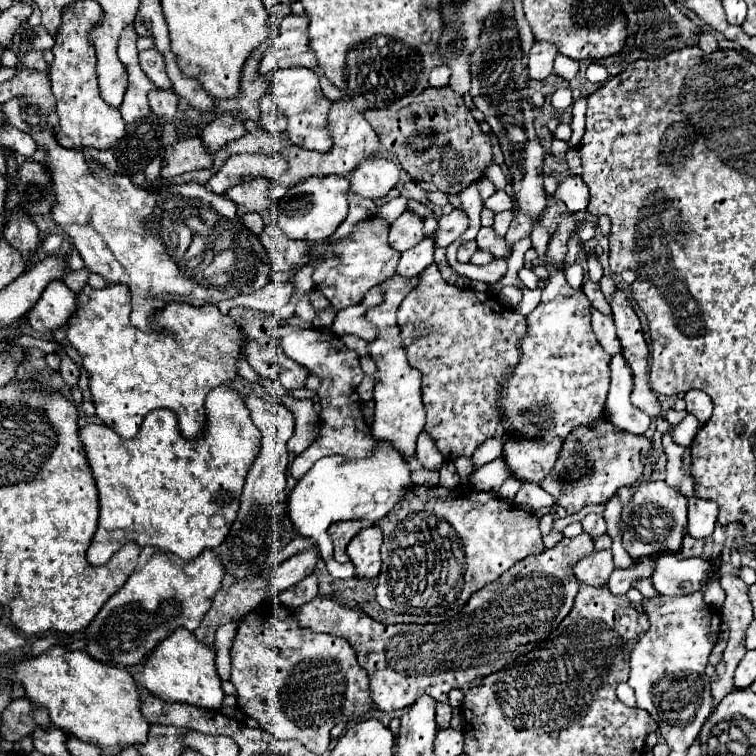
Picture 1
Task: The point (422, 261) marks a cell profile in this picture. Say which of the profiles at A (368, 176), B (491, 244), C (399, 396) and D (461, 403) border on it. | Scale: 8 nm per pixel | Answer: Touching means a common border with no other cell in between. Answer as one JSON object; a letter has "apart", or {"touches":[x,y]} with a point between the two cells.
{"A":"apart","B":"apart","C":{"touches":[405,277]},"D":{"touches":[426,268]}}

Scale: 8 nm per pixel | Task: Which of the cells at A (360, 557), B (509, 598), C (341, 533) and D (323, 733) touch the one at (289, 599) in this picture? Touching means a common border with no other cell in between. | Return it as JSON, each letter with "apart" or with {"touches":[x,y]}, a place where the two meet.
{"A":"apart","B":{"touches":[306,602]},"C":"apart","D":{"touches":[285,604]}}

